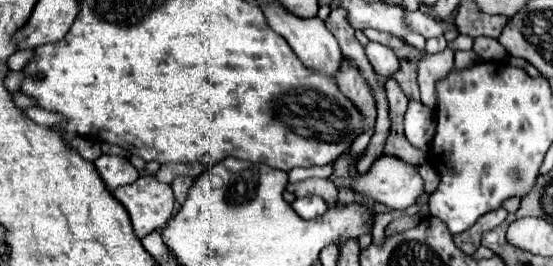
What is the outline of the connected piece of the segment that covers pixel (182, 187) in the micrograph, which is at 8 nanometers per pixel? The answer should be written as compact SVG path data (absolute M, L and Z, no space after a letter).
M178 176L178 178L174 178L172 188L174 188L174 198L176 198L176 202L178 202L178 204L182 204L182 202L186 200L188 190L190 190L190 186L192 186L192 184L194 184L194 180L192 180L192 178L188 178L188 176Z

